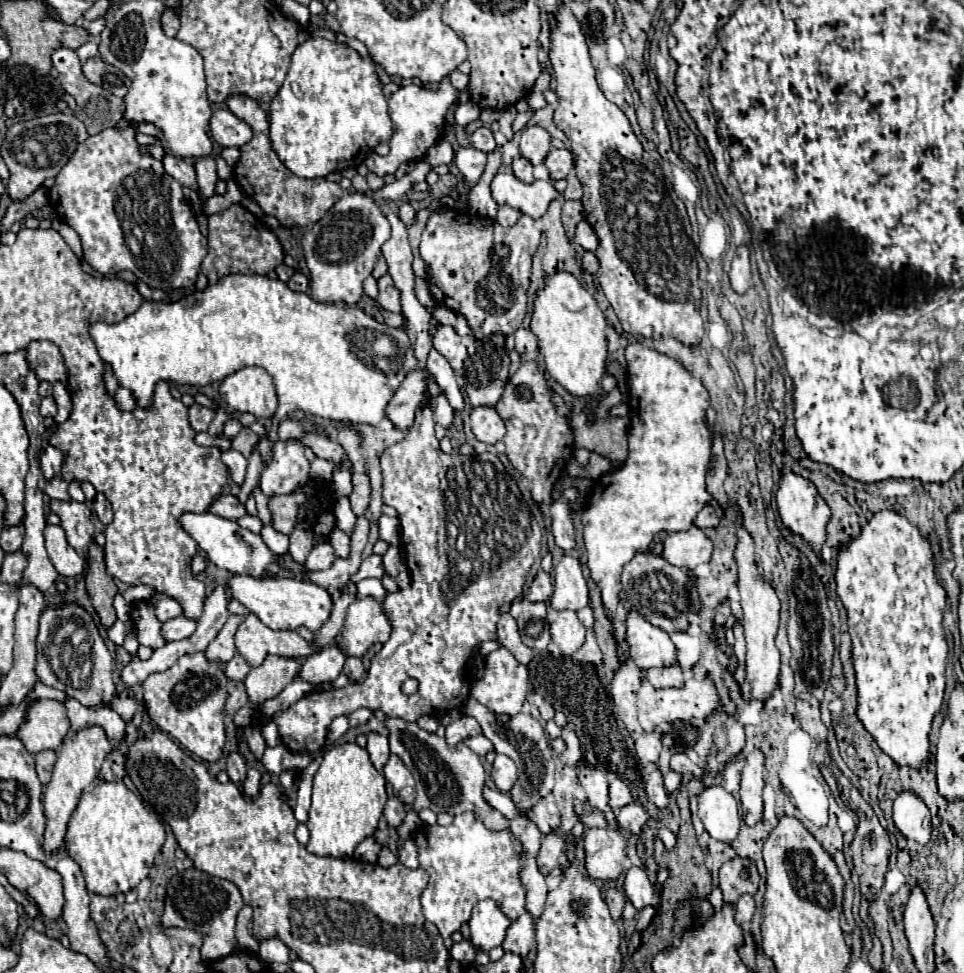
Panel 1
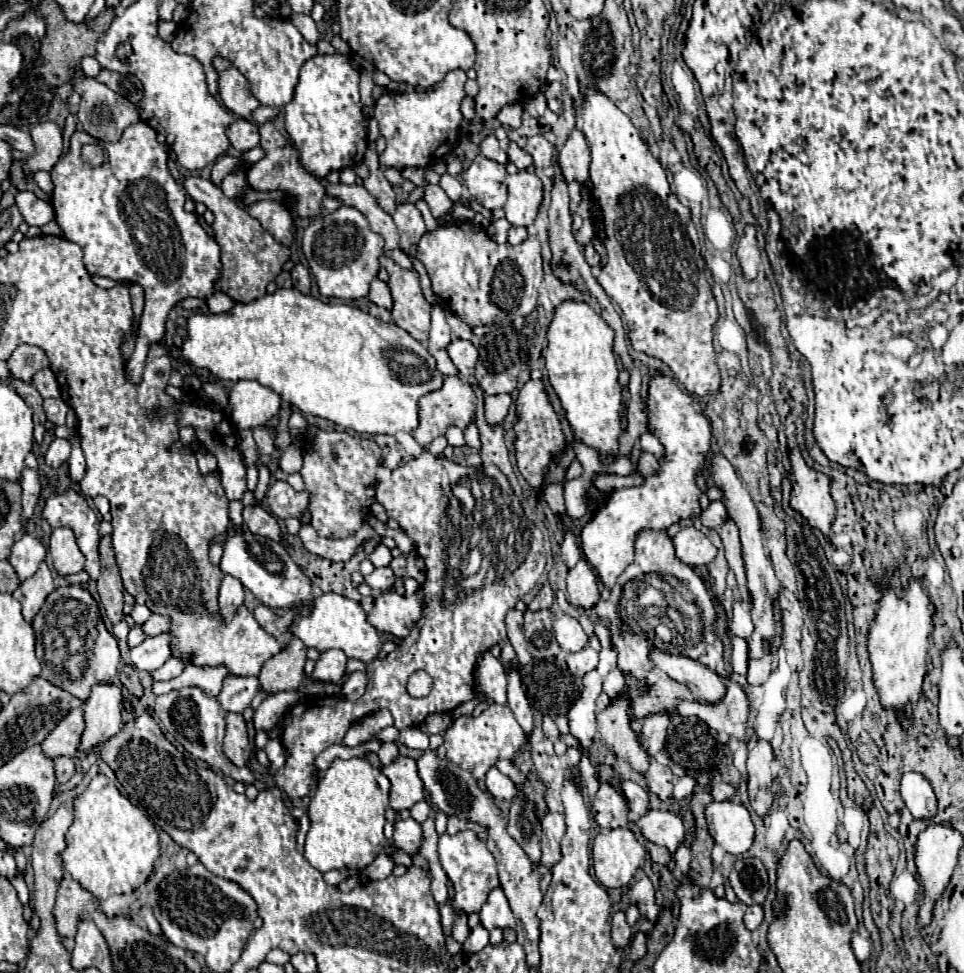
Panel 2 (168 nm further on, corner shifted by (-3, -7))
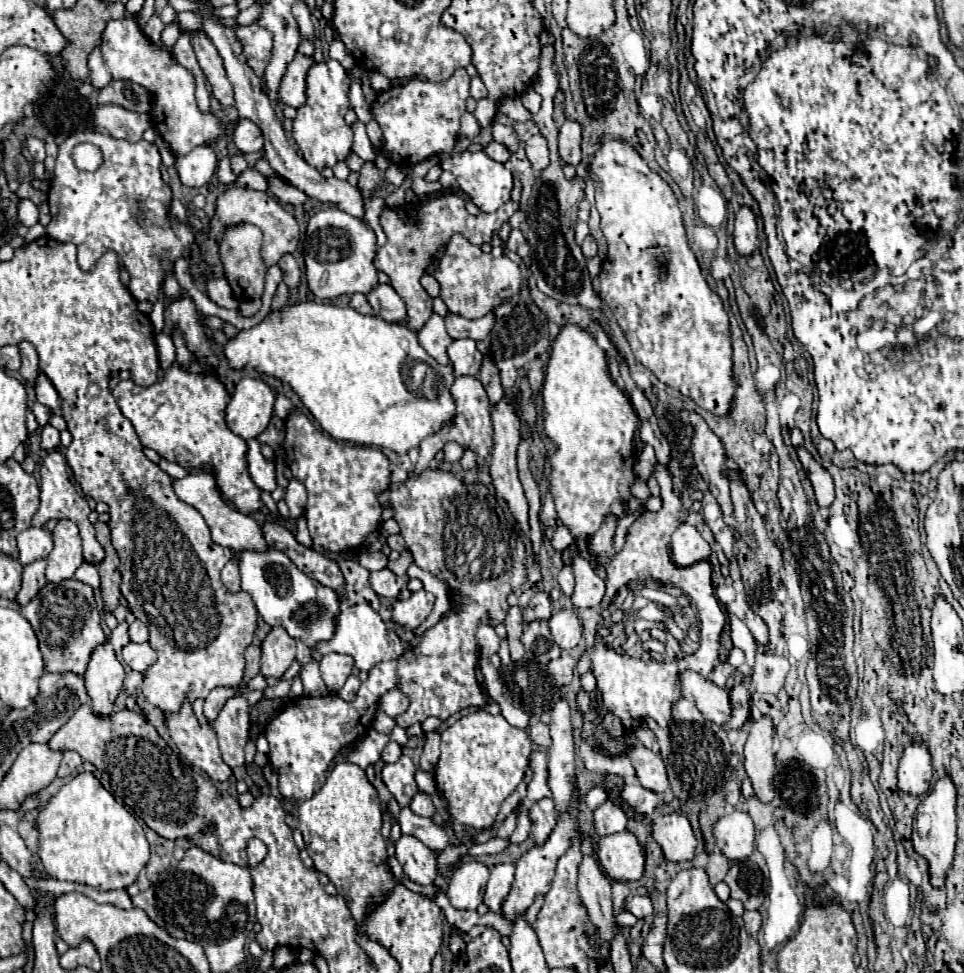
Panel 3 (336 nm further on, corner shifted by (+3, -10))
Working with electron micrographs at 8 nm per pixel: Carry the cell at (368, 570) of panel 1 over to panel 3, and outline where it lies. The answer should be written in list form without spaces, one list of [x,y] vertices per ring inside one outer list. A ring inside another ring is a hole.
[[[383,568],[383,570],[377,570],[377,572],[369,574],[369,584],[371,584],[371,588],[377,596],[397,598],[401,588],[405,586],[405,580],[395,576],[389,568]]]

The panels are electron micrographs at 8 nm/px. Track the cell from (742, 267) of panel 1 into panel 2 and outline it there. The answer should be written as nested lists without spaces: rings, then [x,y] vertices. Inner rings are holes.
[[[747,225],[745,235],[739,239],[737,259],[741,263],[743,275],[747,279],[755,279],[757,267],[759,267],[759,261],[761,261],[761,253],[759,253],[759,247],[757,247],[757,237],[755,237],[755,227],[753,225]]]

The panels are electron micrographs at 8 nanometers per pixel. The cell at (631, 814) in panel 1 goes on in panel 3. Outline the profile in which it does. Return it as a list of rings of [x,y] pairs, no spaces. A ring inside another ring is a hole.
[[[657,814],[651,822],[651,834],[653,840],[661,846],[667,860],[671,862],[693,860],[697,840],[685,816]]]

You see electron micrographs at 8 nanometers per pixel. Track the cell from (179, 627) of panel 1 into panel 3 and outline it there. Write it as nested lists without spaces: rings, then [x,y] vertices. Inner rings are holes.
[[[129,642],[125,648],[123,648],[123,660],[125,664],[131,668],[131,670],[137,670],[141,674],[145,674],[157,660],[157,654],[155,650],[149,646],[149,644],[135,644],[135,642]]]

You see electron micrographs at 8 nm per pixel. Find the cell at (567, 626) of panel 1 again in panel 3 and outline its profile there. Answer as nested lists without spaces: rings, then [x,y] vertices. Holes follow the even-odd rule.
[[[559,610],[549,618],[549,628],[555,644],[563,650],[573,650],[581,636],[583,636],[583,626],[581,620],[577,618],[575,610]]]

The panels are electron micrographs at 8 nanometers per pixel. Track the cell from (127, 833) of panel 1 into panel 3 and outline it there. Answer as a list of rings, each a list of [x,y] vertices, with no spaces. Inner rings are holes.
[[[91,772],[75,776],[57,792],[57,796],[49,800],[47,808],[37,818],[37,828],[39,828],[39,848],[37,848],[39,860],[45,872],[57,880],[85,884],[99,892],[125,890],[137,880],[139,872],[149,862],[149,844],[141,824],[103,788],[103,784]]]

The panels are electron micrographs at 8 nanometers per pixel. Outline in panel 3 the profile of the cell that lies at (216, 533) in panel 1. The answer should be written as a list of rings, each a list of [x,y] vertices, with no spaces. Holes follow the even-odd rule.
[[[237,550],[237,566],[241,572],[241,590],[249,592],[259,616],[269,626],[283,626],[293,638],[311,648],[315,640],[329,640],[333,632],[335,612],[339,610],[339,596],[335,590],[319,584],[315,578],[301,572],[283,552],[267,550]],[[307,604],[317,604],[319,612],[311,614]]]

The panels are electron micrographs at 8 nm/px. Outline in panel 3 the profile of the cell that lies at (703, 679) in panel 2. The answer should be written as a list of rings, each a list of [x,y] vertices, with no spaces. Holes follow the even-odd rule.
[[[691,670],[679,674],[679,684],[683,696],[691,696],[695,700],[695,706],[707,720],[715,724],[723,724],[731,718],[729,692],[725,688],[715,686],[711,680]]]

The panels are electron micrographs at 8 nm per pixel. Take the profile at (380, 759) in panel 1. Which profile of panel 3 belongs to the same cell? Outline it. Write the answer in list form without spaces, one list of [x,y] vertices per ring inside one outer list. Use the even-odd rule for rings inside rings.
[[[389,742],[389,744],[383,748],[383,752],[381,752],[381,760],[383,760],[385,764],[397,762],[399,756],[401,756],[401,746],[399,746],[397,742]]]

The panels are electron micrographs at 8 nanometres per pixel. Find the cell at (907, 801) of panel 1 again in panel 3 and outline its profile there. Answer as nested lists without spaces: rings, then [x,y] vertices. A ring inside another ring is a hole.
[[[925,744],[907,746],[899,762],[899,790],[909,796],[925,796],[931,786],[931,756]]]

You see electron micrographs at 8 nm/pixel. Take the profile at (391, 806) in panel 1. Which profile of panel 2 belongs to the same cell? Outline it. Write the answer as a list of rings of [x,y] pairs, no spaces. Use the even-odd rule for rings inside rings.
[[[399,819],[395,821],[395,833],[393,833],[393,843],[405,851],[407,855],[417,855],[423,843],[423,831],[421,825],[415,819]]]

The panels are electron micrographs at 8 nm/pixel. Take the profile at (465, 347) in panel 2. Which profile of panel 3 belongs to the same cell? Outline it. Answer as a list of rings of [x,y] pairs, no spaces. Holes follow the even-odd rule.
[[[453,340],[447,352],[457,376],[471,376],[479,372],[483,356],[473,340]]]

